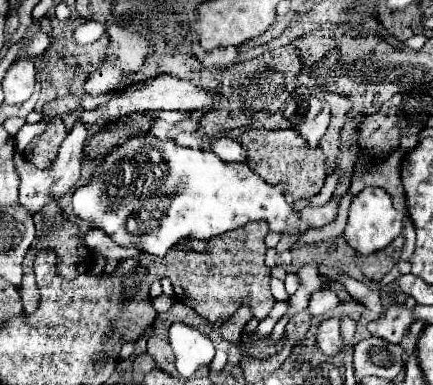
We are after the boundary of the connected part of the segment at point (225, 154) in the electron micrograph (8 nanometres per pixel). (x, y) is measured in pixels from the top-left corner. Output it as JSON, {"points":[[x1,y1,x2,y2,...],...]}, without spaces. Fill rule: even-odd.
{"points":[[219,137,219,139,211,139,209,141,211,151,217,153,221,159,227,161,239,161,239,163,247,163,247,153,243,149,241,143,229,139,229,137]]}

